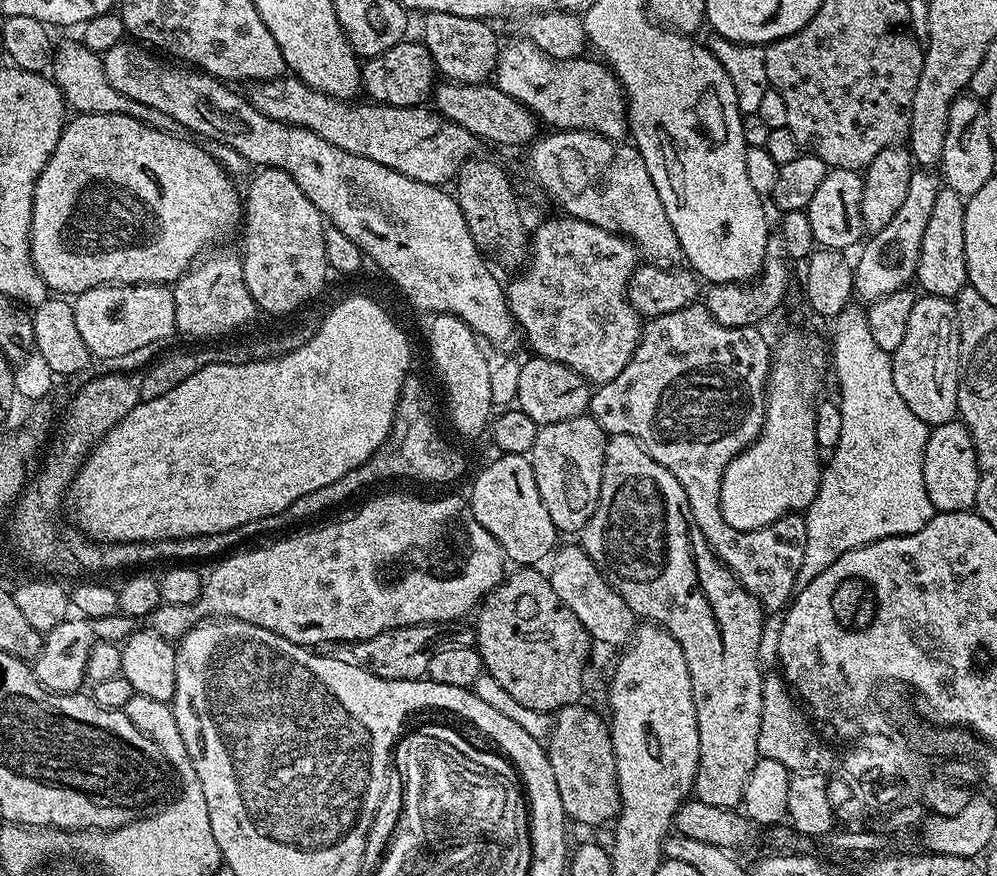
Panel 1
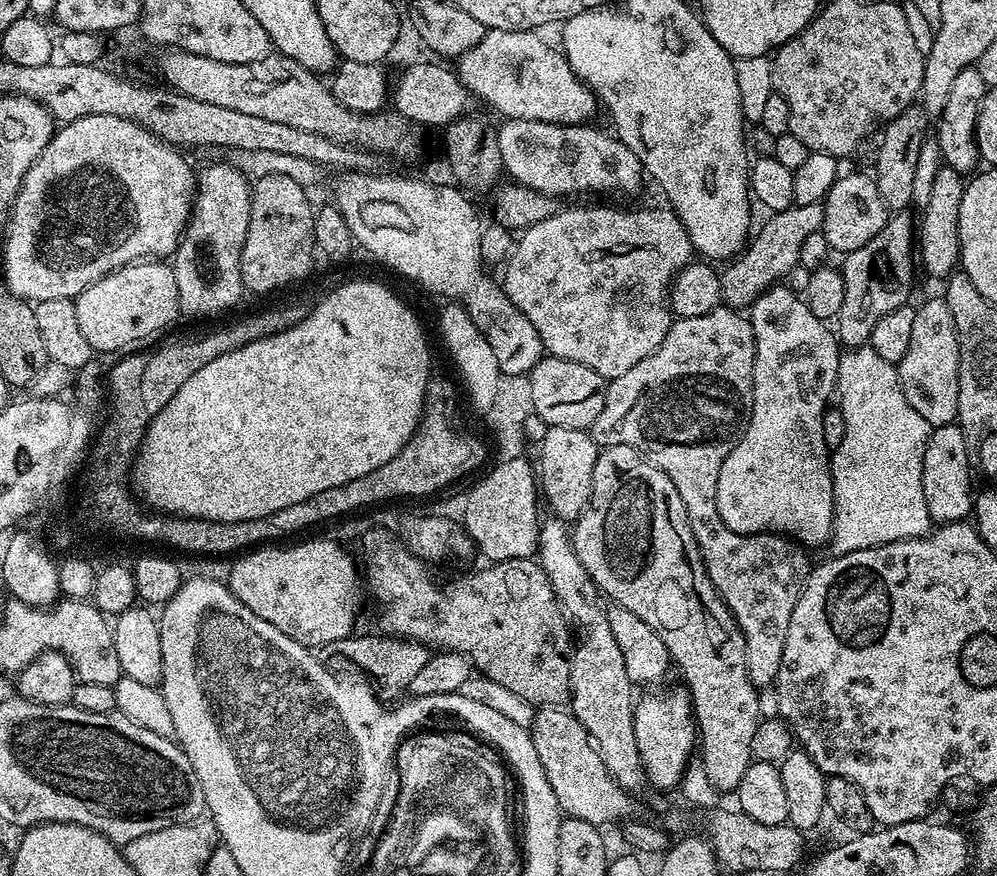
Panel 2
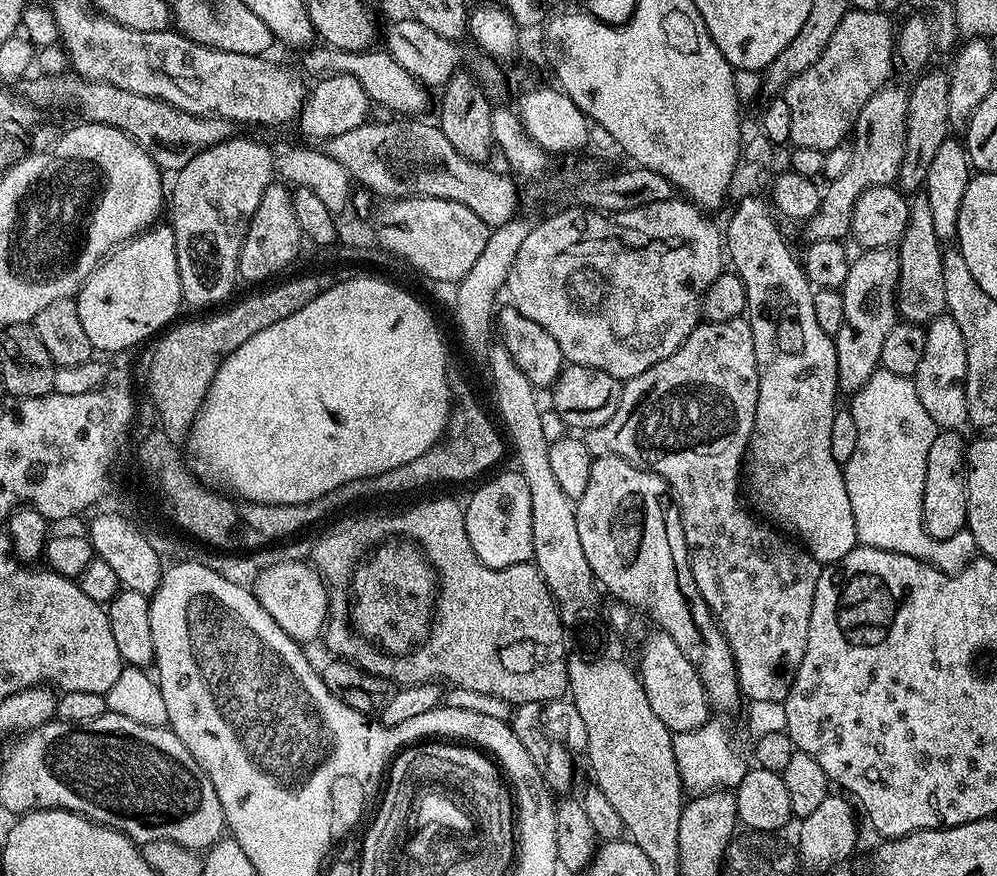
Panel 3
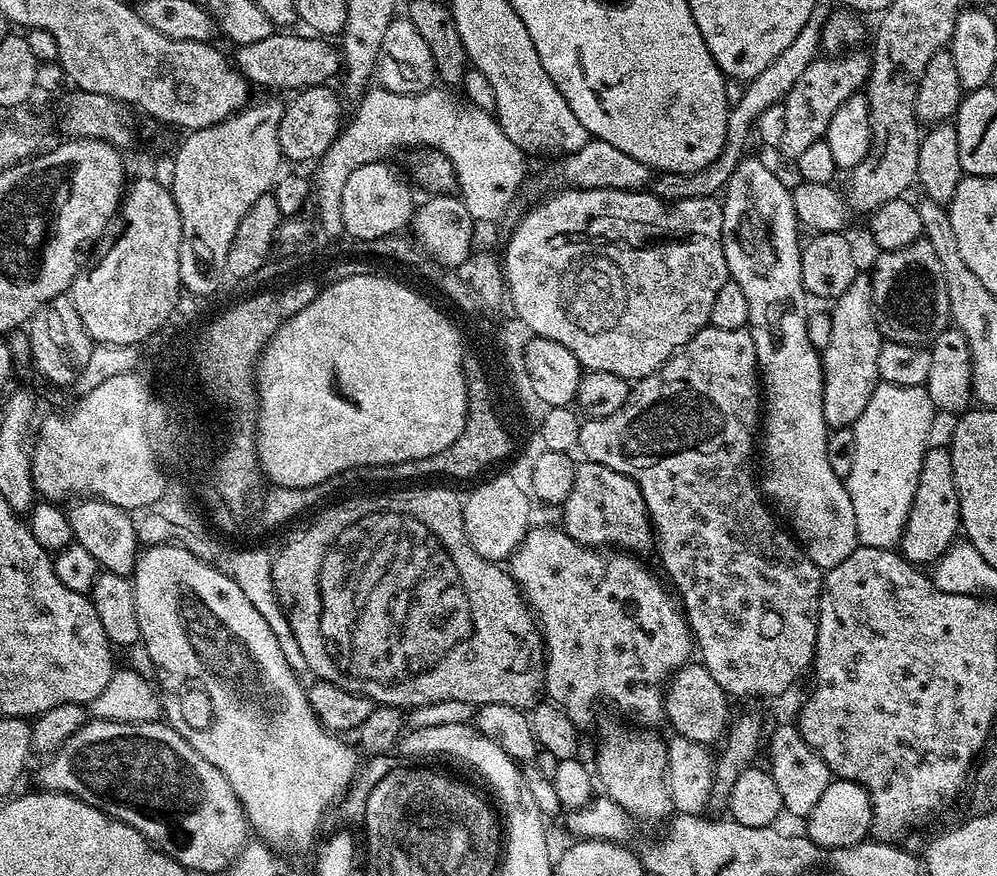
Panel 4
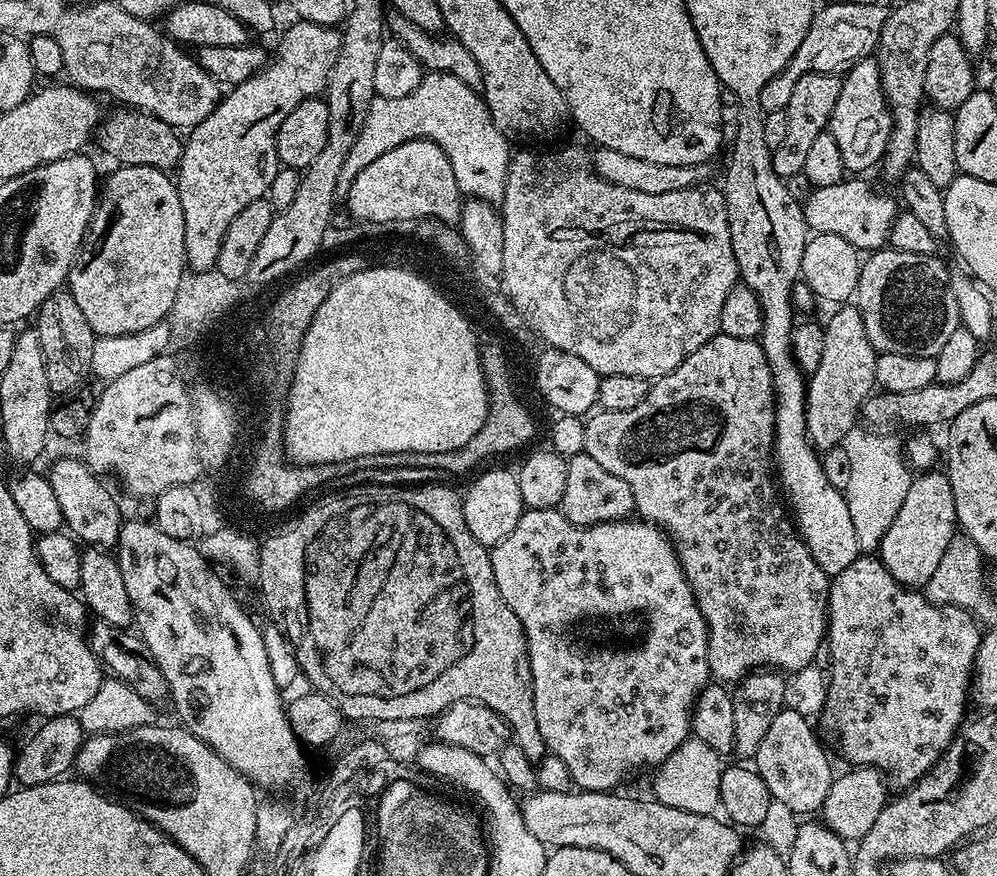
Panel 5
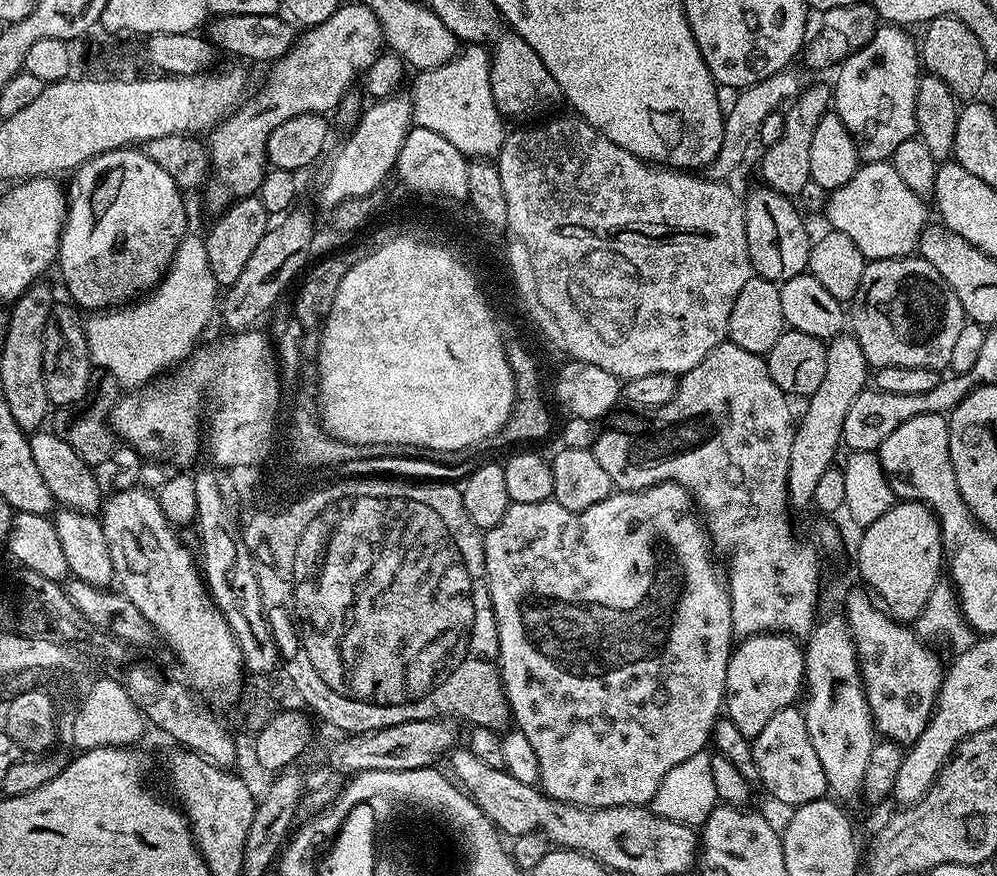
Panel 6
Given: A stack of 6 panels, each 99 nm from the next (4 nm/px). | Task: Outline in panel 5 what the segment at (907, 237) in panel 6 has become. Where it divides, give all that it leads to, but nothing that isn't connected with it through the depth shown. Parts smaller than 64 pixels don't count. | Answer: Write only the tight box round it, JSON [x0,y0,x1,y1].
[802,178,898,250]

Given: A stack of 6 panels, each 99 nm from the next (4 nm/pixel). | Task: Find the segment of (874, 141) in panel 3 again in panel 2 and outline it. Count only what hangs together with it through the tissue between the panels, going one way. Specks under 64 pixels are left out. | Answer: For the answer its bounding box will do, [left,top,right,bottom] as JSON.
[720,203,824,310]

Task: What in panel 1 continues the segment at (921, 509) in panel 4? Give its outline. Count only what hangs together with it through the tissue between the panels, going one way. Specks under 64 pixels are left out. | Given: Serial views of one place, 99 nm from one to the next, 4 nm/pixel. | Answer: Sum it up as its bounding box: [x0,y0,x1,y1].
[922,418,979,512]

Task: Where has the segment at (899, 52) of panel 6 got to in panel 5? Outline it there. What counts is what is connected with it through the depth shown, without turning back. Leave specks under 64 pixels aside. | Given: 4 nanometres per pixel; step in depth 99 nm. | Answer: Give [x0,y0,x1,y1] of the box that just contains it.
[827,58,892,174]

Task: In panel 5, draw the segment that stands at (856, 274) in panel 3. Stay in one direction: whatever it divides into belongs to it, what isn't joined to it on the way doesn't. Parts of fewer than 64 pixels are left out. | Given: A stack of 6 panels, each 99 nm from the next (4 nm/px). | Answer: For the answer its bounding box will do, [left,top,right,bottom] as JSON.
[806,306,878,454]

